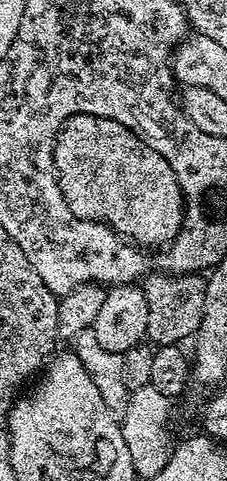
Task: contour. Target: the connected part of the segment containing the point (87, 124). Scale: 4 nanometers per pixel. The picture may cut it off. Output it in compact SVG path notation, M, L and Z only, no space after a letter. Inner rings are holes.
M72 114L62 123L53 144L53 173L63 200L75 216L83 220L101 222L116 234L138 247L161 246L169 243L181 231L183 221L183 195L181 184L167 160L143 139L136 138L113 118L97 118L94 114Z

